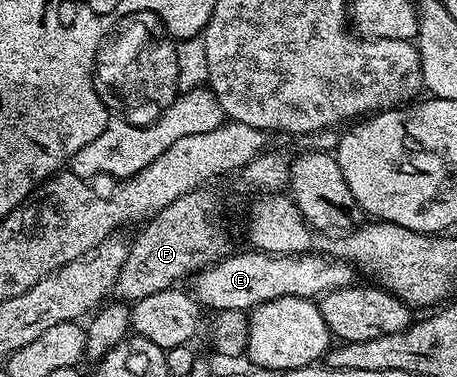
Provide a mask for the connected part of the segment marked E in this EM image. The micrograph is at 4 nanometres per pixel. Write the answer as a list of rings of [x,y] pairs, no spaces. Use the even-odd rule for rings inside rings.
[[[254,249],[248,252],[248,255],[229,254],[204,271],[197,272],[193,276],[195,300],[204,308],[211,307],[212,312],[247,313],[251,308],[277,297],[299,297],[315,301],[331,291],[352,286],[356,282],[352,264],[339,257],[326,259],[323,255],[315,255],[316,253],[269,255],[265,251]]]

